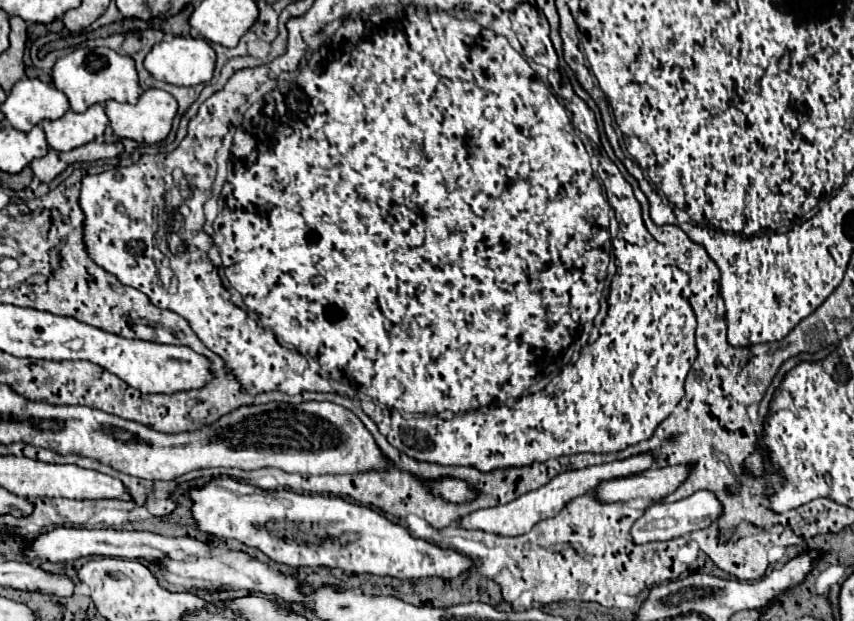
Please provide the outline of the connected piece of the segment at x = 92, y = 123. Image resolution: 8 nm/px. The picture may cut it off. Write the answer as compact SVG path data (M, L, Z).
M100 103L90 105L84 113L68 111L56 121L40 121L50 147L58 151L70 151L90 141L104 141L104 129L108 127L108 117Z

